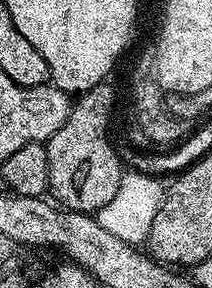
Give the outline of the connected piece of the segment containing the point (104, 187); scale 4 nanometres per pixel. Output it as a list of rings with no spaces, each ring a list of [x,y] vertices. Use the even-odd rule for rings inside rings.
[[[109,83],[91,87],[72,102],[63,127],[59,127],[59,131],[55,131],[55,135],[51,135],[47,142],[53,155],[77,155],[75,163],[81,165],[81,175],[87,177],[87,185],[91,189],[91,193],[87,191],[87,199],[91,199],[87,201],[87,213],[90,215],[107,207],[107,203],[115,199],[115,191],[119,191],[123,166],[109,138],[109,120],[113,117],[113,104],[116,101],[117,97]]]

